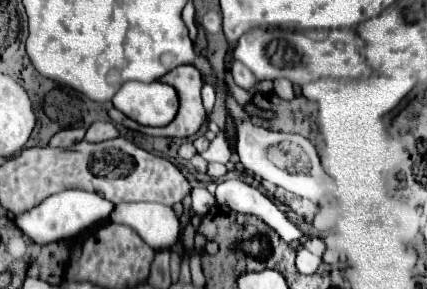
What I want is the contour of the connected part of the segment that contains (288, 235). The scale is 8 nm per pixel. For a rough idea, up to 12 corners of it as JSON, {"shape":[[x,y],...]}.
{"shape":[[227,179],[216,203],[257,215],[285,243],[303,233],[255,187]]}

